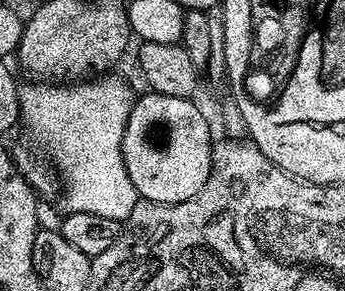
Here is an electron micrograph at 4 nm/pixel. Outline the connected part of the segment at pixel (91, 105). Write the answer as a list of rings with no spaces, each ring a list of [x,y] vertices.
[[[94,76],[89,80],[78,80],[73,84],[51,84],[49,82],[33,81],[30,85],[23,85],[18,91],[18,109],[20,111],[20,122],[24,127],[30,129],[30,134],[39,142],[40,145],[46,149],[47,154],[50,156],[49,161],[53,169],[57,171],[62,178],[66,181],[66,191],[62,194],[62,210],[67,214],[72,212],[93,212],[96,216],[108,216],[112,220],[122,222],[132,212],[134,205],[140,201],[136,188],[132,184],[132,180],[128,176],[128,172],[124,168],[124,156],[122,155],[122,141],[124,140],[124,128],[128,124],[128,116],[130,109],[133,108],[136,101],[136,94],[130,91],[130,86],[126,82],[121,82],[118,78],[110,78],[114,76]]]

